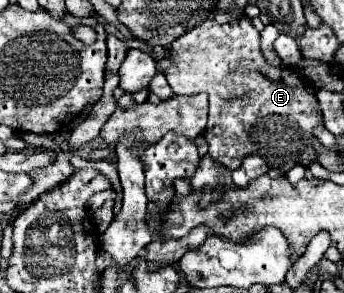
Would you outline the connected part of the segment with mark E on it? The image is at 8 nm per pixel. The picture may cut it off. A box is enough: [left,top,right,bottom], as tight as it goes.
[164,17,322,173]

